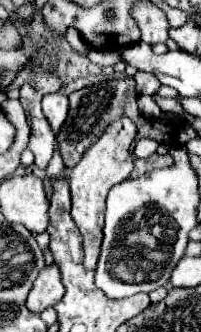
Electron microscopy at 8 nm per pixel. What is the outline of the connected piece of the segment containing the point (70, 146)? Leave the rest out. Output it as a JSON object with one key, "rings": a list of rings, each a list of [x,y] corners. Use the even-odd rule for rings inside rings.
{"rings":[[[117,78],[117,80],[103,80],[99,84],[81,88],[73,94],[69,94],[69,116],[67,122],[61,126],[59,134],[57,134],[57,148],[63,156],[65,168],[73,168],[83,154],[89,150],[89,146],[93,146],[93,142],[99,138],[99,134],[103,134],[103,130],[119,116],[129,116],[135,126],[137,126],[137,138],[143,136],[169,136],[169,128],[165,124],[161,124],[159,120],[151,120],[145,118],[139,110],[137,110],[137,94],[135,94],[135,80],[133,78]]]}

